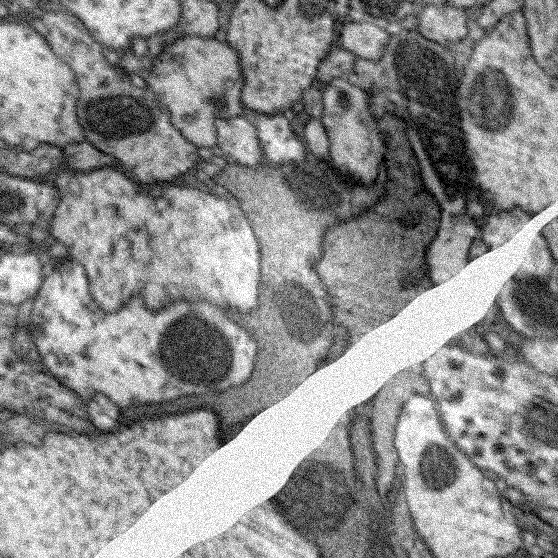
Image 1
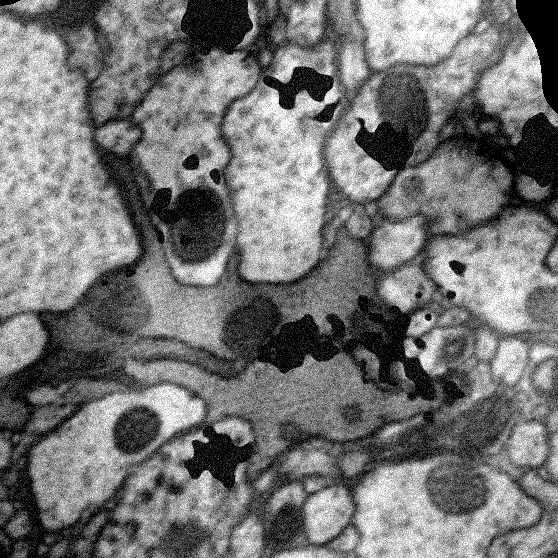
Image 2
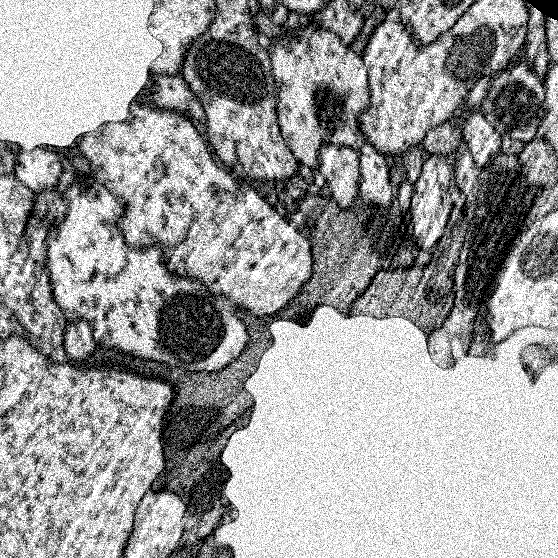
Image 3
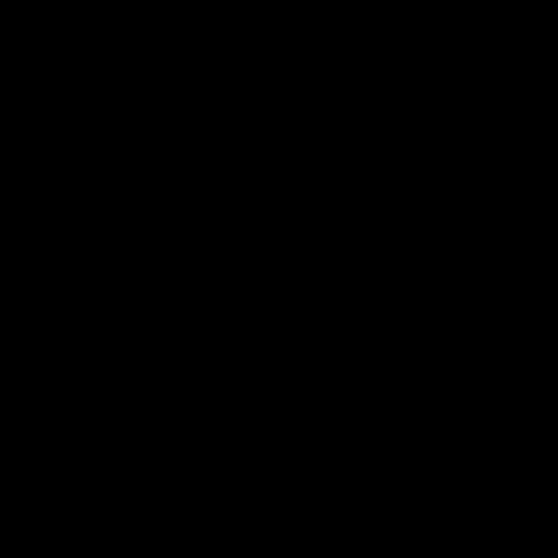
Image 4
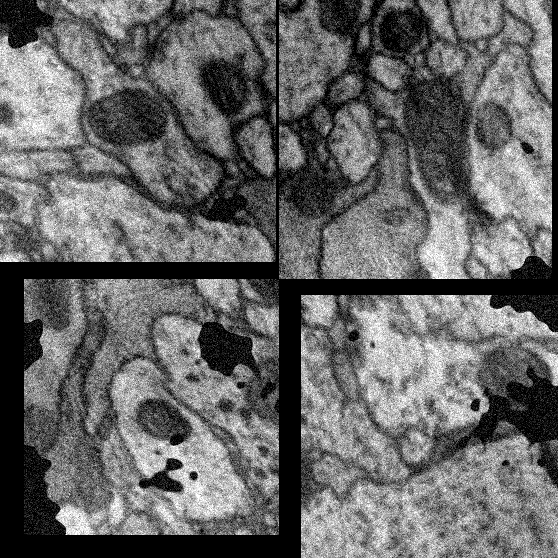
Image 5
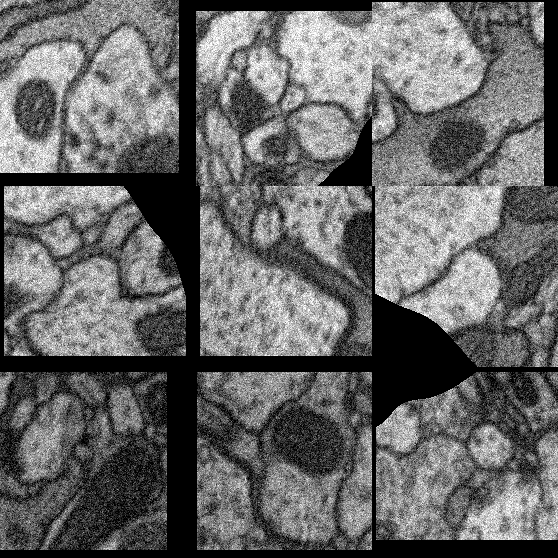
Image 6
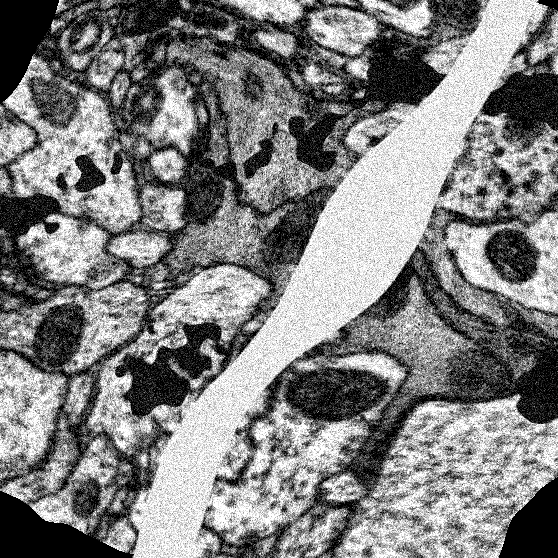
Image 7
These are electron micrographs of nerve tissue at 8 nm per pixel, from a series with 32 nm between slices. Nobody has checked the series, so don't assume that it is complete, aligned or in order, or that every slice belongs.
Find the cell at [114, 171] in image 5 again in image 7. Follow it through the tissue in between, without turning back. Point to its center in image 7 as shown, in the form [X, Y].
[81, 387]

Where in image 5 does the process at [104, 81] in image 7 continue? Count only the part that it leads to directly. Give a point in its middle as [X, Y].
[393, 73]

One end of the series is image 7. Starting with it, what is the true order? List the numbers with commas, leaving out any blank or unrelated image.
7, 2, 1, 6, 3, 5

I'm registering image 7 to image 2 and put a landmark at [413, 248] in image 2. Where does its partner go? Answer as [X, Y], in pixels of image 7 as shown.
[134, 235]

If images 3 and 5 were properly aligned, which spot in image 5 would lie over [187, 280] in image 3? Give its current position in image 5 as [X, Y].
[487, 340]

